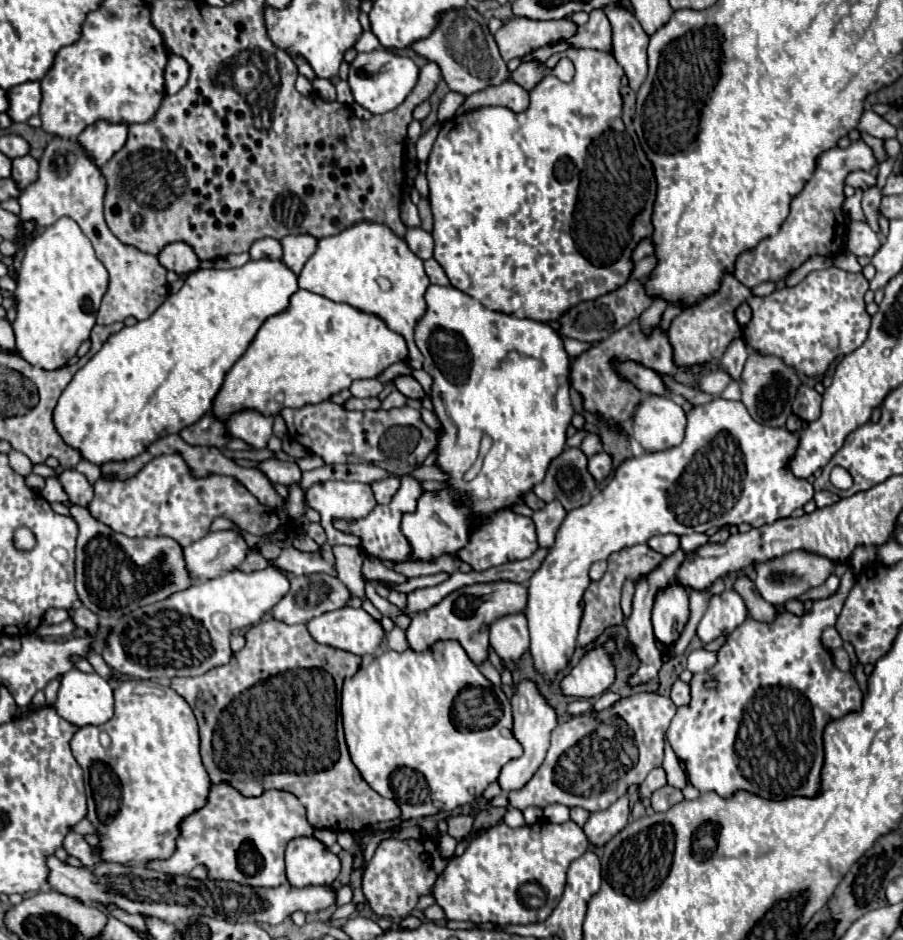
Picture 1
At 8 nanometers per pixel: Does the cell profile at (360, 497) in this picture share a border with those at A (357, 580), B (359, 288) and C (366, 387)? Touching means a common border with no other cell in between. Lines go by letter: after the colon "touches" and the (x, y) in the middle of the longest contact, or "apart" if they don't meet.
A: touches (347, 545)
B: apart
C: apart

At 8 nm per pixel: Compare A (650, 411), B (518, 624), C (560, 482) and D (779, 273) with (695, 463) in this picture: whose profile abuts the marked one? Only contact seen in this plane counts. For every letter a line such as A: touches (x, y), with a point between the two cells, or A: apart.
A: touches (671, 446)
B: touches (528, 629)
C: touches (584, 504)
D: apart

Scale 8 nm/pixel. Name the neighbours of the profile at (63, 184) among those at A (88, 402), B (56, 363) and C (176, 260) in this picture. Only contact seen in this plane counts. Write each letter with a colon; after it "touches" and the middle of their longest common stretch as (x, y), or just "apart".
A: touches (155, 310)
B: touches (94, 252)
C: touches (161, 264)

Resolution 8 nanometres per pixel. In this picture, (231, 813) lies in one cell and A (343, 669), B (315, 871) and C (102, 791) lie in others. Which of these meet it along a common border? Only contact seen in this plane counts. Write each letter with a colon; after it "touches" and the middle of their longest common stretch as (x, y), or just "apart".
A: touches (267, 790)
B: touches (298, 836)
C: touches (180, 829)

